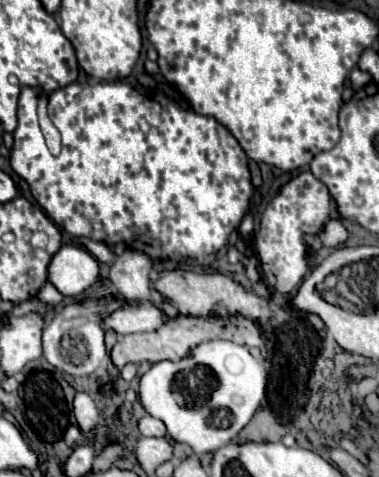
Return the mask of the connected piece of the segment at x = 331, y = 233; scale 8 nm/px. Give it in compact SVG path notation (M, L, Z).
M327 221L323 231L319 233L319 239L325 247L339 247L347 239L347 229L341 225L341 221Z

